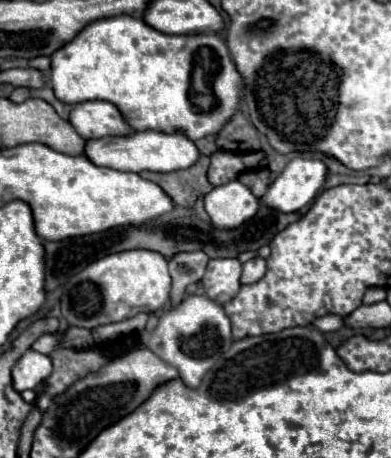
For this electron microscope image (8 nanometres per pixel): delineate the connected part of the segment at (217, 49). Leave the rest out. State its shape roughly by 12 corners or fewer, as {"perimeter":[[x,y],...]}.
{"perimeter":[[90,22],[52,56],[58,100],[132,130],[218,134],[244,80],[218,34]]}

